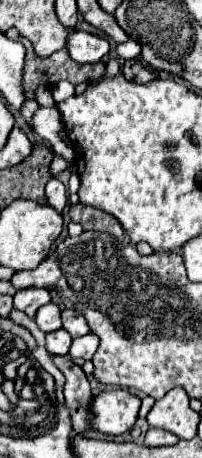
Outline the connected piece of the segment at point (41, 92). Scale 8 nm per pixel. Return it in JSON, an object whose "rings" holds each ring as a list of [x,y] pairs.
{"rings":[[[40,86],[35,90],[36,101],[40,106],[43,107],[53,107],[55,106],[55,101],[52,96],[52,92],[49,88],[45,86]]]}

